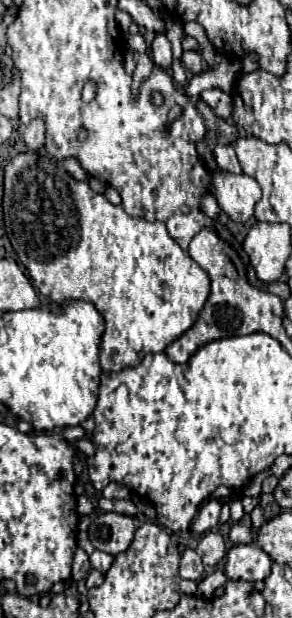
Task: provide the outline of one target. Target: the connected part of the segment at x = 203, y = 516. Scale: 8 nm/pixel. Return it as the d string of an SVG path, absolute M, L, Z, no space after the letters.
M218 499L206 501L200 507L200 511L194 517L194 521L192 521L192 527L190 527L192 533L194 535L204 535L206 531L210 531L212 527L218 525L218 517L220 517L220 501Z

